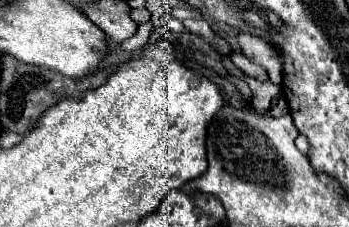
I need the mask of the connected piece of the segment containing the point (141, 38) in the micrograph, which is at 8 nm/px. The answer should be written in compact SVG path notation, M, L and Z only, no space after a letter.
M151 21L141 23L139 29L137 29L137 33L135 33L131 39L123 41L123 45L121 45L123 51L129 51L129 53L133 53L133 51L141 51L141 49L147 45L147 41L149 41L149 33L151 33L151 29L153 29L153 23L151 23Z

